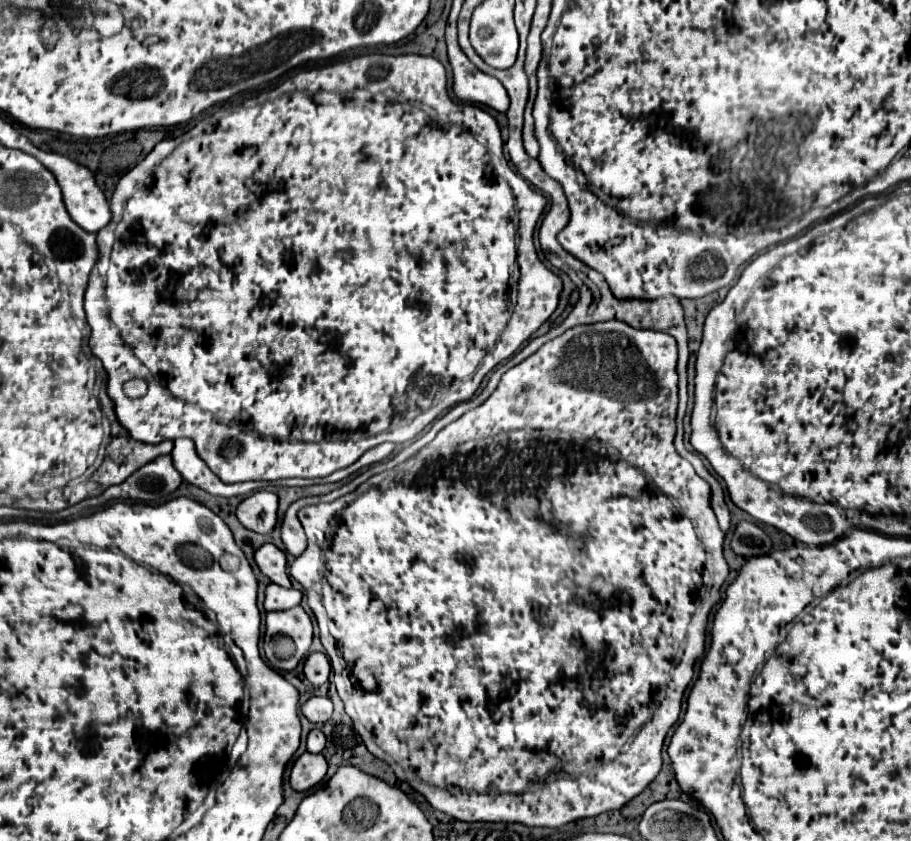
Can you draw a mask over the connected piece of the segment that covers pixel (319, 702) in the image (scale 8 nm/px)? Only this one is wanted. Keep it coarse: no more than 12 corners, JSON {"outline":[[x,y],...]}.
{"outline":[[311,696],[301,704],[303,716],[317,724],[331,718],[329,698]]}

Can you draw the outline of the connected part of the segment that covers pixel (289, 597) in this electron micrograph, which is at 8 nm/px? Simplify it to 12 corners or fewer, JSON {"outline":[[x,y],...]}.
{"outline":[[269,584],[265,610],[287,610],[301,602],[301,592]]}

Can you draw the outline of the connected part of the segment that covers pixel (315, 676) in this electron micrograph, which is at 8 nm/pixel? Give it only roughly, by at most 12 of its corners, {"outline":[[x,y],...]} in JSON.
{"outline":[[321,652],[307,656],[303,672],[313,686],[329,678],[329,660]]}

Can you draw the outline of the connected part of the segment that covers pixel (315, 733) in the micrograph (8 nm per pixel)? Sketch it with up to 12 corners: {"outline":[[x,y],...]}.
{"outline":[[319,728],[307,734],[307,752],[321,752],[325,736]]}

